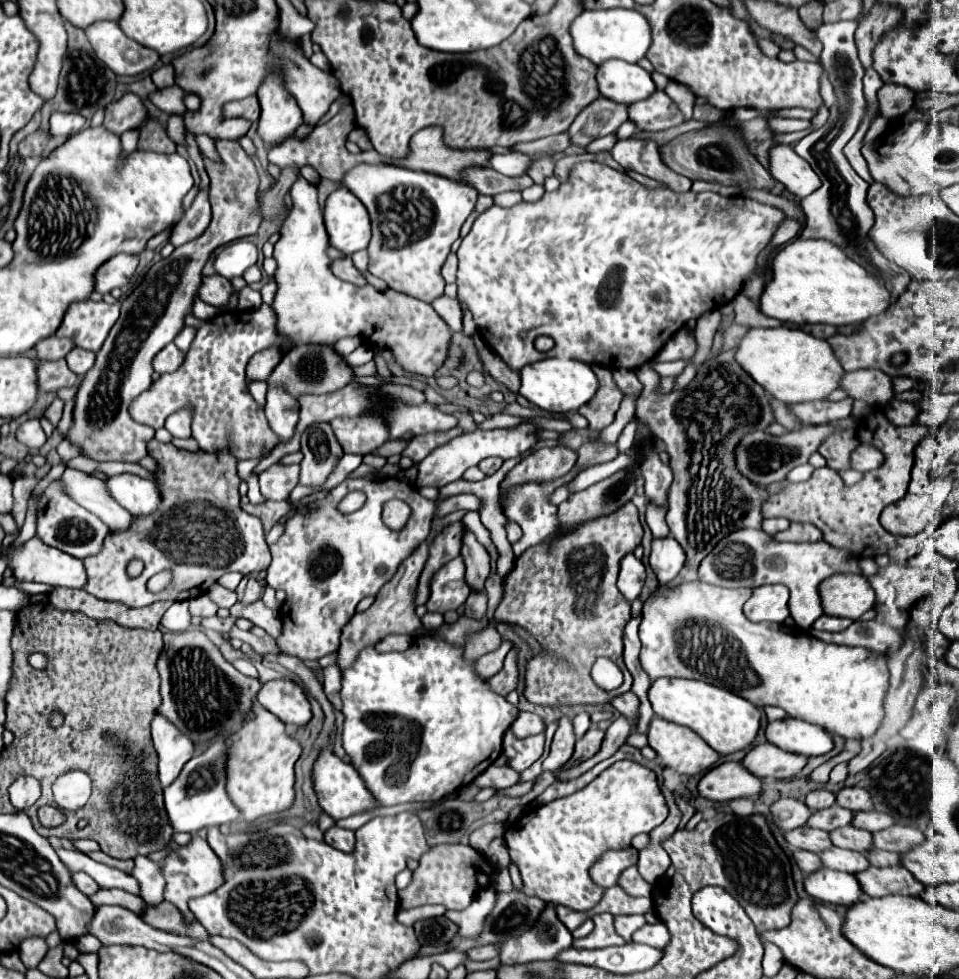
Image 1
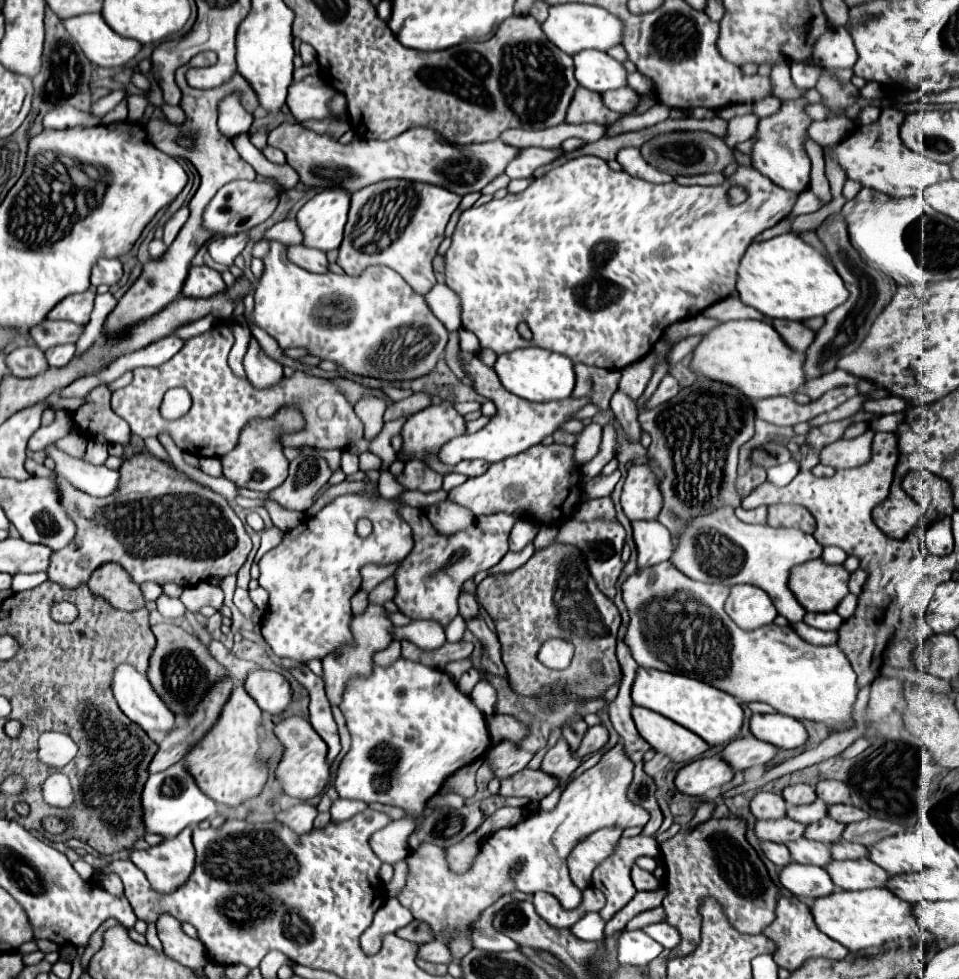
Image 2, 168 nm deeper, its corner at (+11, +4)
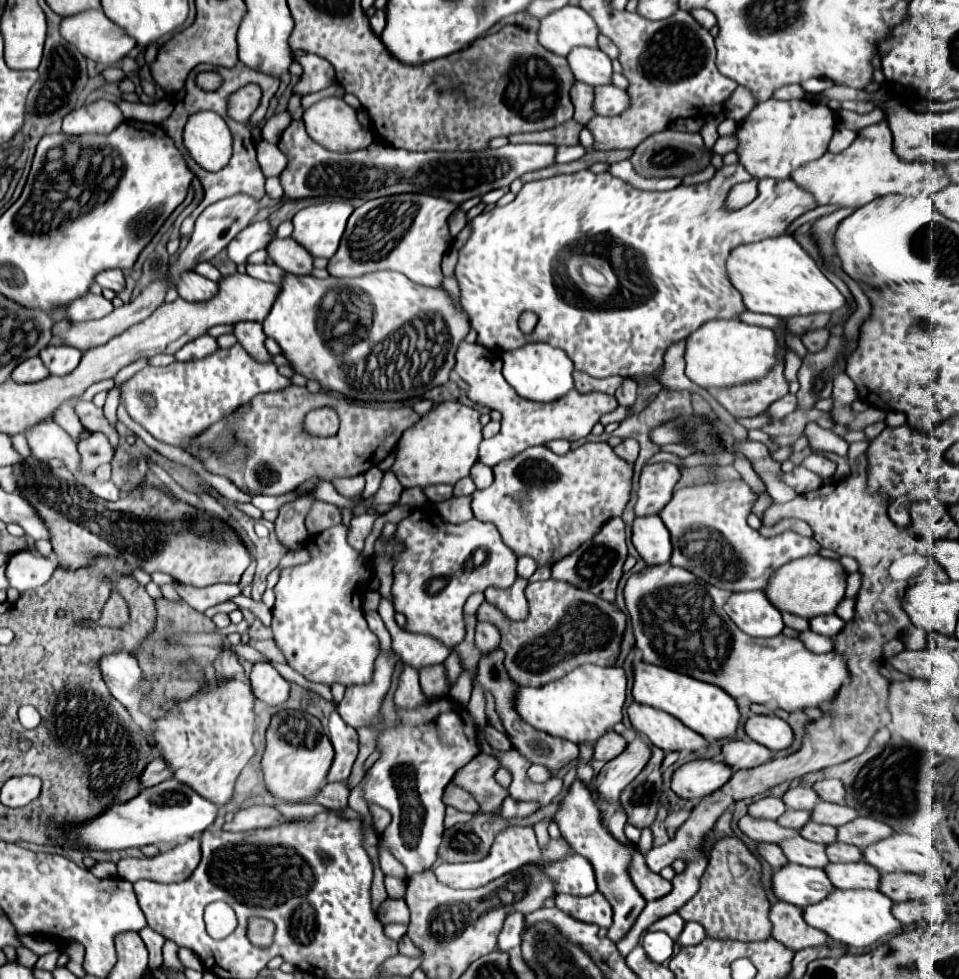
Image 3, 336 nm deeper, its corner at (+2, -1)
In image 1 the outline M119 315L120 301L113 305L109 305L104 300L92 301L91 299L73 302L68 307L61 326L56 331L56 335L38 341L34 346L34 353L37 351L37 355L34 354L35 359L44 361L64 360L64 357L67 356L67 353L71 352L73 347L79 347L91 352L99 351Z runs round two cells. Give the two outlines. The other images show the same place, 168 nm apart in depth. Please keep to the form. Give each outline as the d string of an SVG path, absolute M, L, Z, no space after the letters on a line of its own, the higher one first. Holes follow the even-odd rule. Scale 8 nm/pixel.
M87 299L73 302L56 331L57 337L71 338L75 346L96 352L111 332L120 315L120 301L108 304L104 300Z
M52 335L52 337L47 337L34 346L34 353L37 351L37 355L34 354L36 360L44 361L56 361L64 360L67 353L71 352L75 346L75 341L71 338L57 337L57 335Z

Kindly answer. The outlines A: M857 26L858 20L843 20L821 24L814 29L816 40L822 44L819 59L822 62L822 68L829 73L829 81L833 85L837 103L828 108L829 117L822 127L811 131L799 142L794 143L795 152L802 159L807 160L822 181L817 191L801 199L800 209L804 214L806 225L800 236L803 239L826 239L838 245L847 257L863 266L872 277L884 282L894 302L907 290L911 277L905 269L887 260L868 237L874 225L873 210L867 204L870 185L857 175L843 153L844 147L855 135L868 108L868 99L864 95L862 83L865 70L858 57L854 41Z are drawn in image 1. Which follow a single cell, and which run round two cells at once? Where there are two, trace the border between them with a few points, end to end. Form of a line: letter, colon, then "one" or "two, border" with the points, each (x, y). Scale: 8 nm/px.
A: one

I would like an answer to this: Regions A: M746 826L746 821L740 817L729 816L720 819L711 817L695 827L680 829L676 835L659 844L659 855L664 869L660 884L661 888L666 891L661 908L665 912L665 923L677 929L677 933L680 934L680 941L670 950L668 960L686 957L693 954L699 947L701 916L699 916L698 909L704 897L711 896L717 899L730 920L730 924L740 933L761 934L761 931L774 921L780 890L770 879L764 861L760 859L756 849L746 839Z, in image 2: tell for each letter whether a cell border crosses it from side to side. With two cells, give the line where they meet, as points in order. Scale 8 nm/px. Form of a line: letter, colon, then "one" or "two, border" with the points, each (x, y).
A: one

